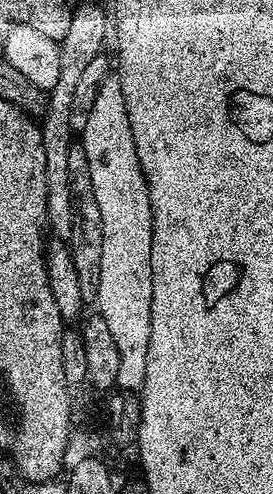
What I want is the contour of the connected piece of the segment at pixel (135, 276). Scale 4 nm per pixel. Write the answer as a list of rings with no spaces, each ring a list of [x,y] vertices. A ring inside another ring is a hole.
[[[117,76],[106,78],[104,84],[100,84],[88,124],[84,124],[80,131],[80,145],[88,156],[88,172],[92,172],[92,188],[96,192],[96,204],[100,204],[100,220],[104,224],[96,310],[108,323],[116,348],[120,348],[117,389],[138,392],[144,384],[144,372],[148,372],[154,221],[148,184],[140,168],[132,128],[128,124],[124,92]]]

